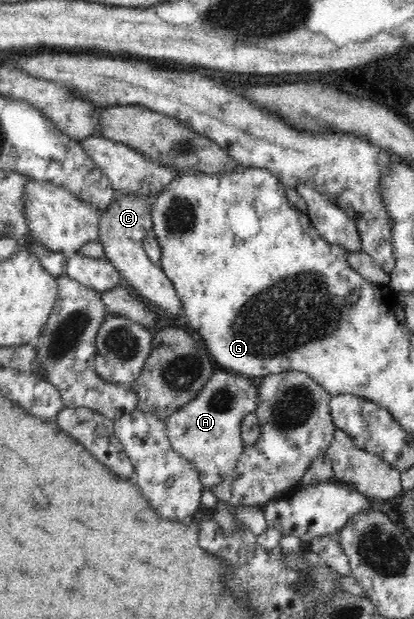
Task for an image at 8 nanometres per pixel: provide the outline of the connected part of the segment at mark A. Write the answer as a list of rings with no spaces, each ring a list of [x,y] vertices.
[[[222,368],[210,376],[199,398],[166,420],[173,447],[199,471],[206,493],[225,481],[237,467],[246,448],[241,428],[245,416],[259,411],[260,397],[259,386],[252,378]]]

